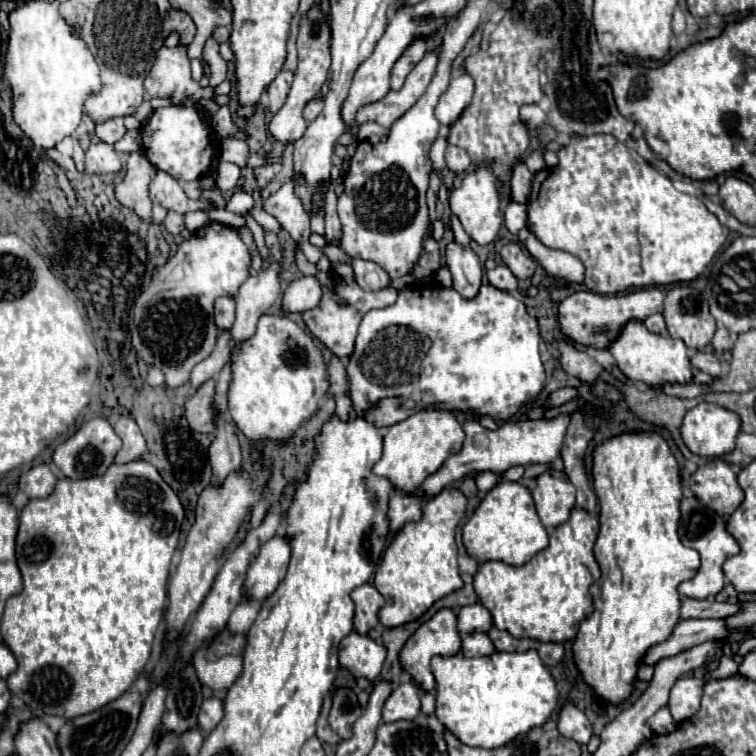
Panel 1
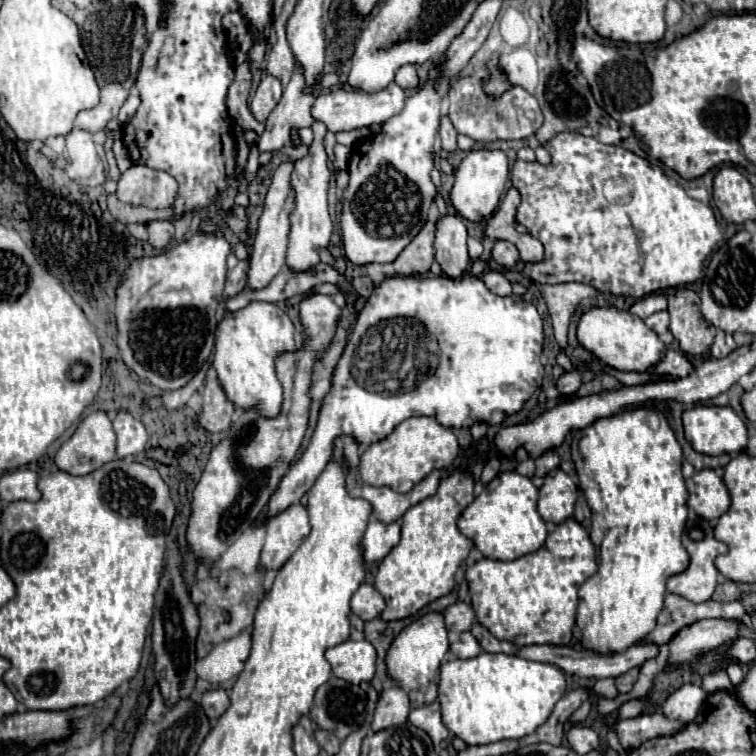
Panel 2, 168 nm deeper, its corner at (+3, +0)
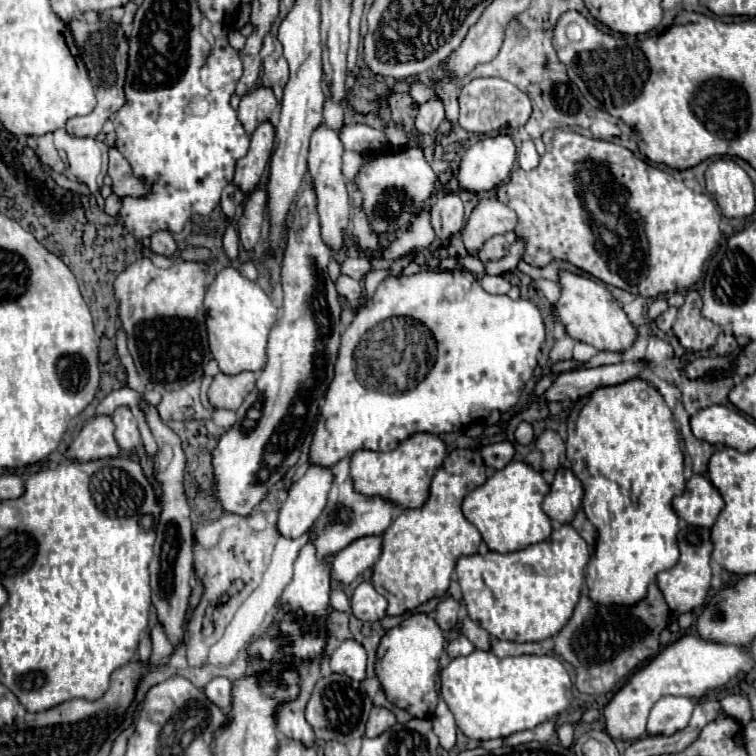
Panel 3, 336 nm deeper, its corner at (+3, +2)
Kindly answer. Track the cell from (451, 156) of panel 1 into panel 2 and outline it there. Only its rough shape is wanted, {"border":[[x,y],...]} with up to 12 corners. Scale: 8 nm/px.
{"border":[[442,116],[440,122],[440,148],[456,152],[456,130],[452,122]]}

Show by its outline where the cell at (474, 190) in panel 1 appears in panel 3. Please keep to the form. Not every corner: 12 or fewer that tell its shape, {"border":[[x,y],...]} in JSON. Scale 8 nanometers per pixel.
{"border":[[508,130],[472,144],[458,168],[470,192],[494,190],[516,162]]}

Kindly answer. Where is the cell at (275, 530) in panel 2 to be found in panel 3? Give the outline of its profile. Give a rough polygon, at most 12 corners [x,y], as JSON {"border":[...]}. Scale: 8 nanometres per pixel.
{"border":[[310,464],[288,490],[278,532],[300,538],[320,518],[332,470]]}

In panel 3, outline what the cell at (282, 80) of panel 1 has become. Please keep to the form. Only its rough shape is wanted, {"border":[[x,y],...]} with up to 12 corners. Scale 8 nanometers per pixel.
{"border":[[270,88],[240,98],[238,120],[252,134],[272,118],[278,102]]}

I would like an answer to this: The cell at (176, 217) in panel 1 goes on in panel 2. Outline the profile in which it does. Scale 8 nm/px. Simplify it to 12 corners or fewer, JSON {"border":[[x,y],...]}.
{"border":[[148,222],[148,242],[160,250],[172,240],[172,222]]}

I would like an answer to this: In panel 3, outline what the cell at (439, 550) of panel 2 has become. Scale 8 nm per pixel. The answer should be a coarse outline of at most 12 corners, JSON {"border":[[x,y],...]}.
{"border":[[452,450],[428,502],[382,534],[372,584],[400,616],[444,598],[482,536],[462,500],[486,482],[478,450]]}

